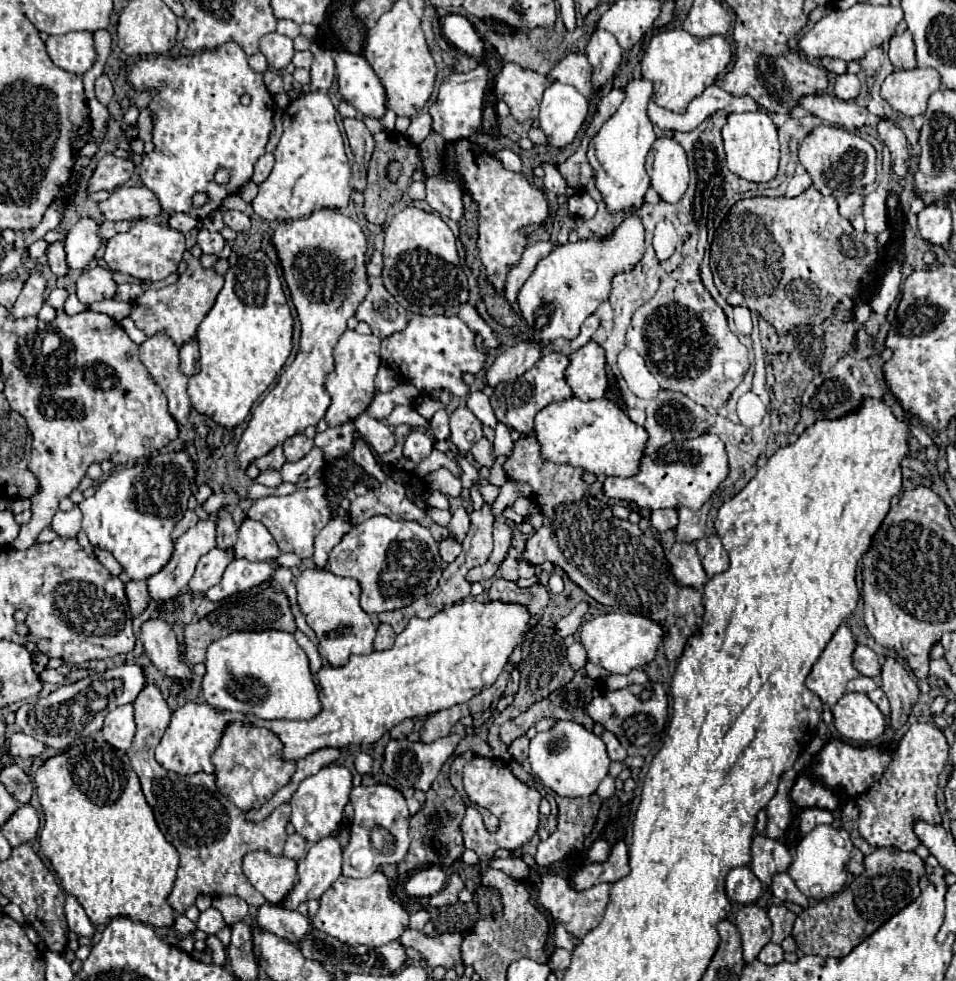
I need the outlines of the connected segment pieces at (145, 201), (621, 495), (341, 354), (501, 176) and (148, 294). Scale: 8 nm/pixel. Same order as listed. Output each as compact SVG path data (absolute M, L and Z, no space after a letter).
M119 186L111 196L99 204L107 220L133 220L133 218L155 218L161 214L157 196L145 186Z
M703 434L695 440L669 442L655 454L643 456L641 470L631 478L605 478L603 492L607 498L633 502L639 508L647 510L681 508L681 506L699 510L725 480L727 472L729 466L723 442L715 434Z
M345 330L343 336L339 338L335 350L333 350L333 358L335 358L335 370L329 372L325 376L325 390L331 396L331 406L327 408L325 420L331 428L335 426L343 426L347 422L351 422L353 418L357 418L361 412L367 410L367 406L371 404L373 396L375 396L375 376L377 370L381 366L381 358L379 358L379 338L369 334L369 336L361 336L355 330Z
M461 138L453 144L445 144L443 168L447 172L453 172L455 178L459 178L463 190L479 206L479 258L485 266L487 280L493 284L495 292L503 296L507 276L513 268L519 266L521 254L527 248L527 238L521 234L521 228L529 224L541 224L549 216L545 194L531 186L523 174L505 170L495 156L481 150L467 138Z
M189 250L183 254L183 262L187 264L187 268L175 284L165 288L147 288L139 298L135 298L135 302L131 302L129 314L135 326L143 330L147 336L165 330L175 342L175 346L181 346L183 342L187 342L187 338L195 336L197 326L203 322L211 306L215 304L219 290L223 288L223 276L217 274L215 268L203 268L201 260L195 258Z

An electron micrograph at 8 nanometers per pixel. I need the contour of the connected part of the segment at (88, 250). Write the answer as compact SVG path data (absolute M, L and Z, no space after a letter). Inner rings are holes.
M79 218L65 238L67 264L73 270L87 268L87 264L95 258L101 242L103 240L99 236L99 222L93 218Z

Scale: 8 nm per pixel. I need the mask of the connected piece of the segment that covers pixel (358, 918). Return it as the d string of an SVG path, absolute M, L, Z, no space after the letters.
M375 872L363 880L339 876L319 898L319 902L321 906L313 918L313 926L347 946L385 946L397 940L409 924L409 914L389 898L389 882L381 872Z

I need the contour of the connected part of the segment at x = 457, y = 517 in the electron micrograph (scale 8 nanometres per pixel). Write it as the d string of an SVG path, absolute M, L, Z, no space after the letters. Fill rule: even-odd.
M459 506L459 508L453 512L453 520L449 522L447 530L449 530L449 536L451 536L451 538L455 538L457 542L463 542L467 530L469 530L469 514L467 514L467 510L465 510L463 506Z

